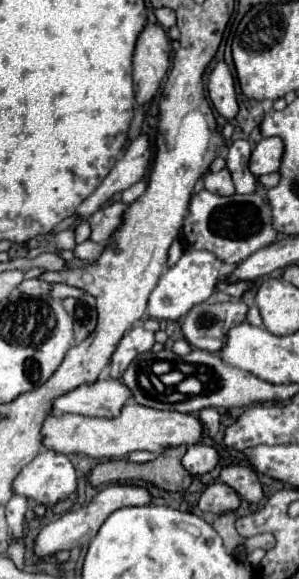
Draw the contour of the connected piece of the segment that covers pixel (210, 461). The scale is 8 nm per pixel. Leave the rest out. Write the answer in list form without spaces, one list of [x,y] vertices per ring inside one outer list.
[[[192,445],[182,457],[182,465],[192,475],[210,473],[218,463],[218,453],[210,445]]]

